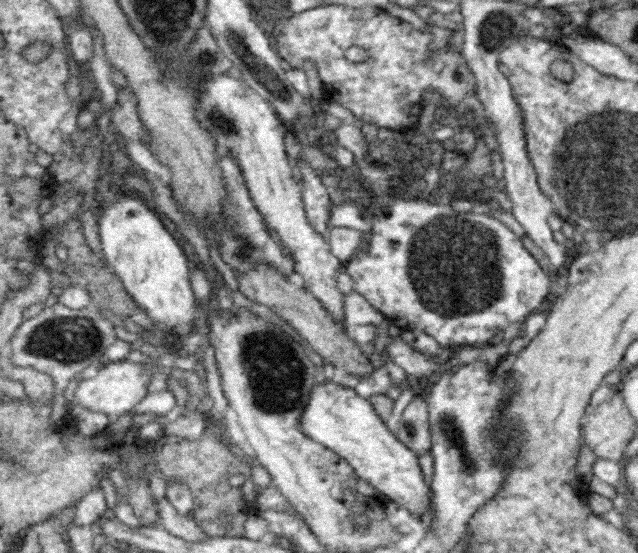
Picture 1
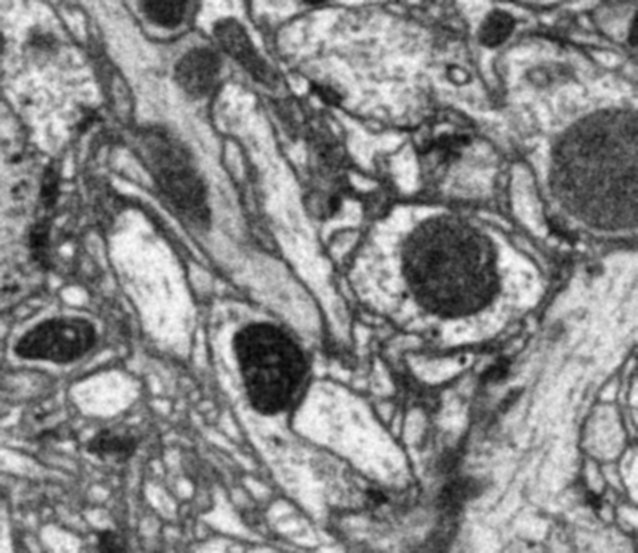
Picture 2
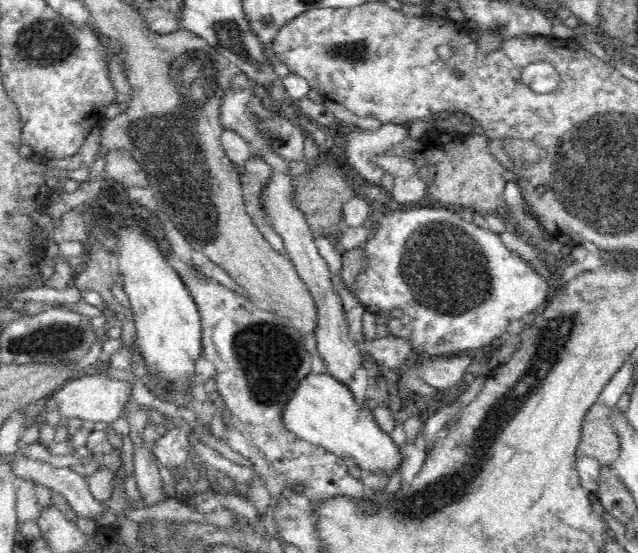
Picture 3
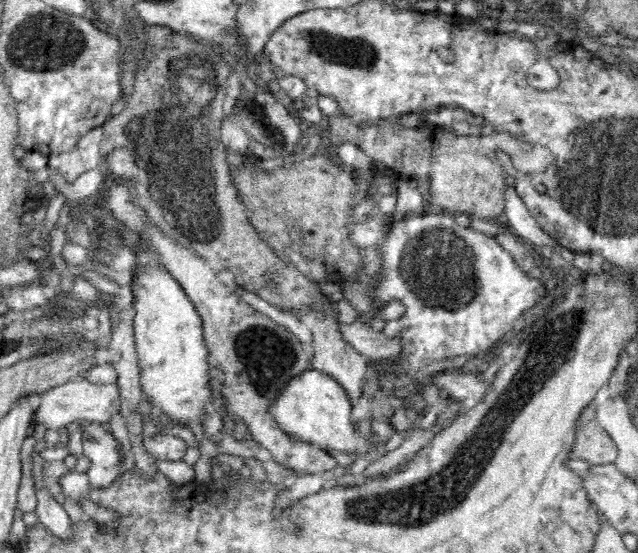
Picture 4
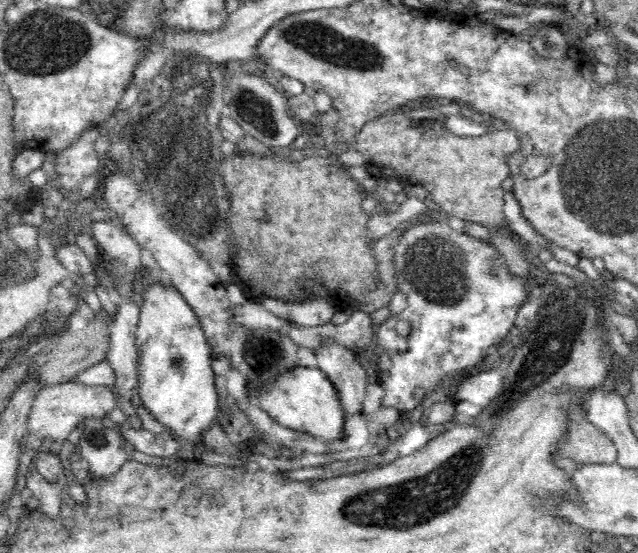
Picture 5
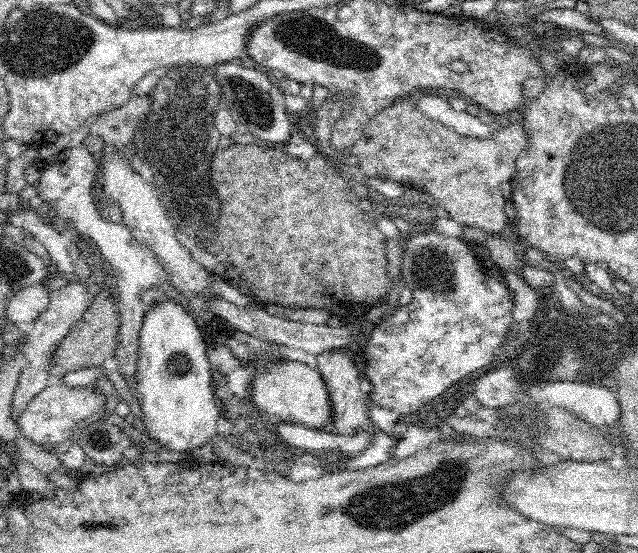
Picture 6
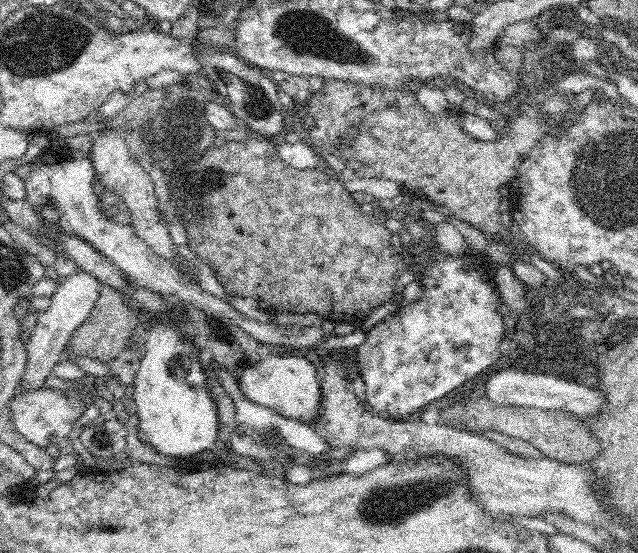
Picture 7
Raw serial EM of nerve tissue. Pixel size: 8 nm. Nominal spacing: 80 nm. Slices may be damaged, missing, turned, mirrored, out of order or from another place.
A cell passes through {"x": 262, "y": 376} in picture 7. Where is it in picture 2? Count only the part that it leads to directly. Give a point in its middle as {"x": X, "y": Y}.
{"x": 344, "y": 422}

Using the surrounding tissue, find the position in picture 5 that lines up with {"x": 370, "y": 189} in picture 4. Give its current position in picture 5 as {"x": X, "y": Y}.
{"x": 370, "y": 189}

